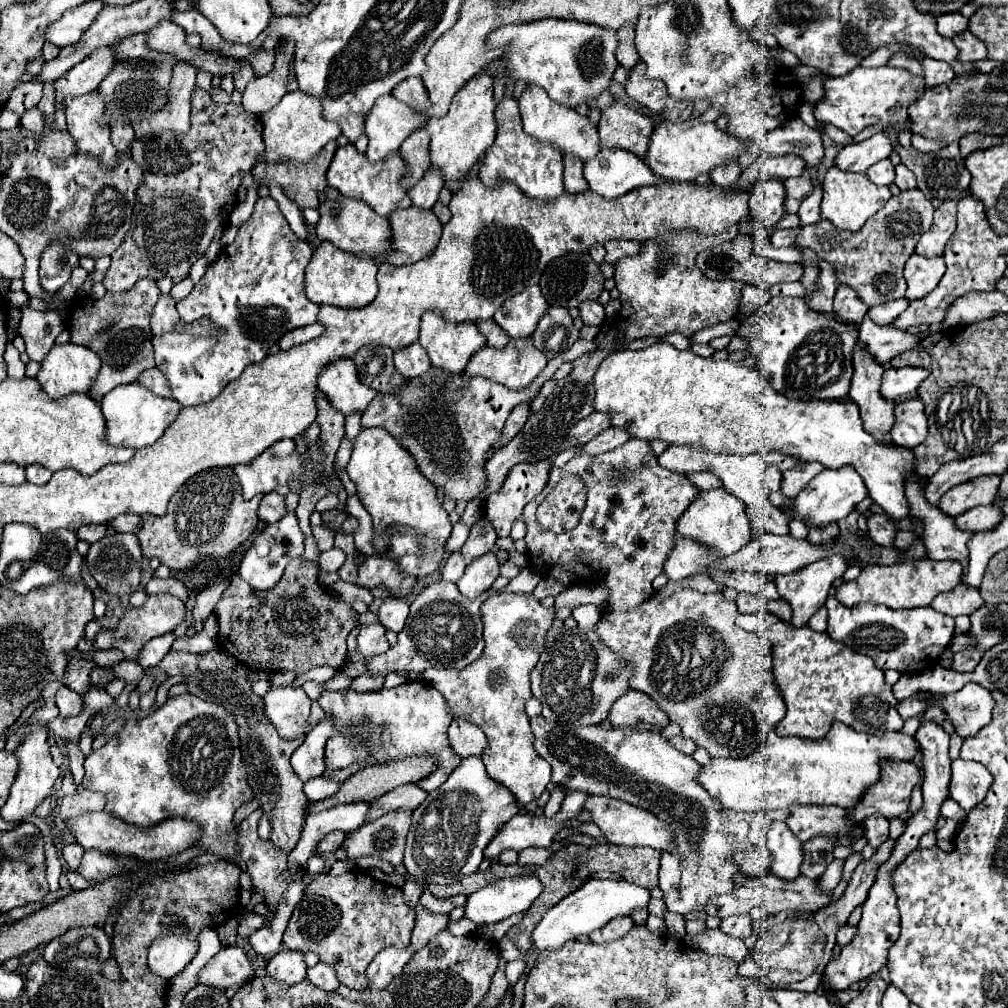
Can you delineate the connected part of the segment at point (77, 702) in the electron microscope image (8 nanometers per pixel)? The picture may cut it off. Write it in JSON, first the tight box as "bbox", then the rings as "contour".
{"bbox":[56,685,84,717],"contour":[[[62,685],[56,691],[56,707],[60,709],[60,717],[74,717],[84,709],[84,697],[80,693],[76,693],[74,689],[70,689],[68,685]]]}

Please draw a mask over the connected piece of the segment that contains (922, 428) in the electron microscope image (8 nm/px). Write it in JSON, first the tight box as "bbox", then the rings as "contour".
{"bbox":[892,399,928,449],"contour":[[[912,399],[912,401],[896,405],[894,415],[896,415],[896,423],[892,427],[894,443],[906,449],[918,447],[928,435],[928,423],[926,423],[922,401]]]}

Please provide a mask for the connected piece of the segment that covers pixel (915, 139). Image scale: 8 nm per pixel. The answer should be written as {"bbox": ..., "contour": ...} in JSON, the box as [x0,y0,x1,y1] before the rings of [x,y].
{"bbox":[912,135,944,153],"contour":[[[912,135],[912,147],[916,147],[922,153],[936,153],[940,149],[944,149],[944,141],[934,141],[934,139],[926,139],[920,135]]]}

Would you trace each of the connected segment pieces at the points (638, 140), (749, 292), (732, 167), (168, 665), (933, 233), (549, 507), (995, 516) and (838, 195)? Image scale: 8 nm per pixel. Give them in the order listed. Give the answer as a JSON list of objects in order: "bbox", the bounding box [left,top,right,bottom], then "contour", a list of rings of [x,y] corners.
[{"bbox":[598,101,652,159],"contour":[[[614,101],[614,105],[606,107],[598,123],[602,149],[628,149],[640,159],[644,159],[648,151],[652,131],[652,119],[626,107],[622,101]]]},{"bbox":[740,285,770,315],"contour":[[[746,285],[746,287],[742,289],[740,309],[742,309],[742,311],[746,309],[746,313],[752,315],[752,313],[756,311],[756,307],[764,305],[768,299],[770,299],[770,293],[768,293],[768,291],[764,291],[764,289],[756,289],[756,287],[752,287],[752,285]]]},{"bbox":[710,161,740,189],"contour":[[[736,161],[732,163],[726,163],[724,167],[716,167],[712,173],[710,173],[710,179],[712,183],[716,183],[718,187],[724,187],[724,189],[736,189],[736,181],[740,177],[740,165]]]},{"bbox":[158,651,202,675],"contour":[[[170,651],[160,663],[158,669],[162,669],[168,675],[192,675],[198,671],[198,661],[202,655],[196,653],[176,653]]]},{"bbox":[916,201,958,257],"contour":[[[958,201],[942,203],[934,211],[932,227],[920,237],[920,241],[916,245],[918,255],[922,255],[922,257],[940,257],[940,255],[944,255],[944,247],[946,247],[948,239],[952,237],[952,233],[956,229],[956,203]]]},{"bbox":[536,479,584,533],"contour":[[[562,479],[556,489],[544,499],[544,503],[536,511],[536,519],[542,529],[550,529],[554,533],[570,531],[584,507],[584,483],[580,479]]]},{"bbox":[956,507,1004,531],"contour":[[[974,507],[972,511],[966,511],[956,517],[956,523],[960,529],[966,531],[990,531],[1002,523],[1004,515],[1000,515],[1000,509],[996,507]]]},{"bbox":[820,167,890,231],"contour":[[[832,167],[826,173],[822,181],[822,189],[824,189],[824,197],[820,205],[820,217],[836,225],[838,229],[848,229],[848,231],[860,229],[866,223],[866,219],[872,217],[890,199],[888,187],[878,187],[870,183],[866,175],[852,175],[852,173],[840,171],[838,167]]]}]

